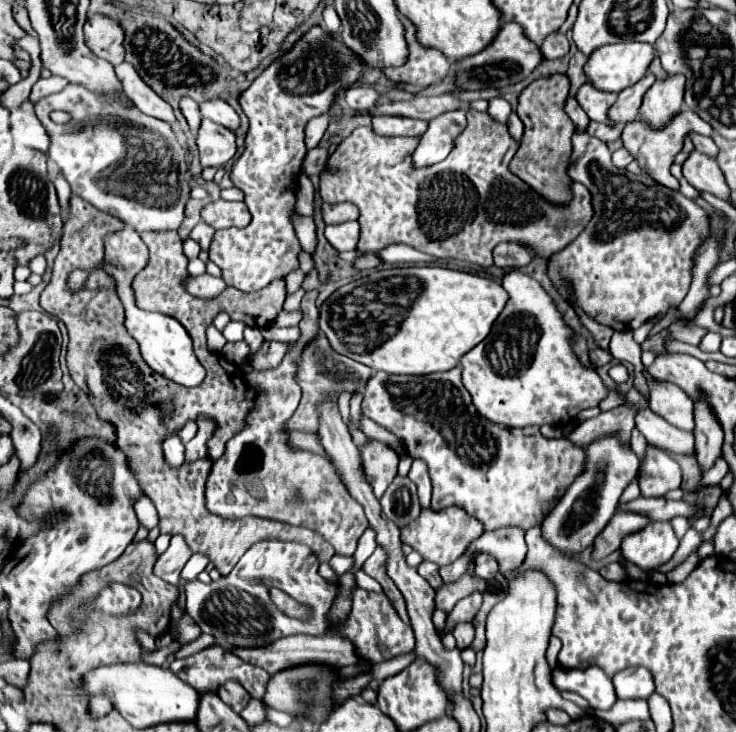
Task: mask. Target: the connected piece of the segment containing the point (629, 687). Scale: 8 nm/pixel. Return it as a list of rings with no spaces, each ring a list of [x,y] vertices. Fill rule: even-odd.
[[[628,668],[614,676],[616,696],[620,700],[648,700],[654,692],[654,680],[646,668]]]

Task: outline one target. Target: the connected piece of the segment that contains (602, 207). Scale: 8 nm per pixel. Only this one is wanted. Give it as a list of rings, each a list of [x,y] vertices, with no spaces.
[[[574,134],[576,146],[572,148],[568,176],[574,182],[584,184],[592,194],[594,216],[588,226],[560,252],[548,260],[548,278],[558,294],[578,306],[592,320],[614,328],[620,322],[620,330],[636,330],[656,314],[666,314],[670,308],[678,308],[692,284],[694,258],[700,244],[708,238],[710,214],[694,200],[686,198],[680,190],[666,188],[646,172],[632,174],[624,168],[616,168],[610,160],[606,142],[584,134]]]

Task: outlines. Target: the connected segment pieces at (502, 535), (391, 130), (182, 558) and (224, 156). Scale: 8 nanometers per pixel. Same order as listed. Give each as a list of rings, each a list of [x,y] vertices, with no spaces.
[[[504,526],[496,532],[484,532],[478,540],[474,540],[464,555],[472,552],[492,554],[500,566],[500,572],[512,570],[524,562],[526,556],[526,542],[524,530],[518,526]]]
[[[376,116],[372,118],[372,130],[378,136],[420,136],[428,128],[428,122],[400,118],[400,116]]]
[[[172,536],[168,550],[158,556],[158,562],[154,566],[154,574],[160,576],[166,582],[178,586],[180,570],[188,562],[190,556],[192,556],[192,552],[188,550],[188,544],[184,542],[184,538],[182,536]]]
[[[202,120],[196,144],[200,150],[200,162],[204,168],[208,166],[220,168],[236,154],[236,138],[232,134],[224,134],[222,126],[216,126],[208,120]]]

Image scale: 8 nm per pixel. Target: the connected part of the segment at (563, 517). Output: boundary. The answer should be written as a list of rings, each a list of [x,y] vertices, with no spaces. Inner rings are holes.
[[[616,436],[596,438],[584,448],[584,452],[586,462],[582,472],[574,478],[574,482],[570,484],[570,488],[566,490],[554,512],[544,520],[544,536],[560,550],[574,554],[594,544],[594,538],[610,522],[622,492],[632,480],[636,480],[640,468],[640,460],[630,448],[630,444],[626,444]]]

